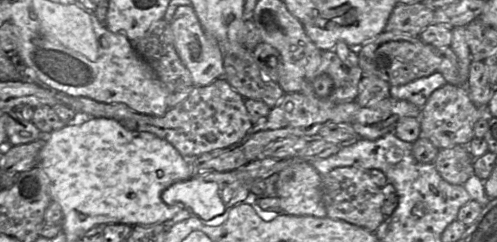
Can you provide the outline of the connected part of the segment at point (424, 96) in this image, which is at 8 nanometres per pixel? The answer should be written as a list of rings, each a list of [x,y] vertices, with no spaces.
[[[436,71],[433,74],[416,79],[405,85],[390,87],[390,96],[398,100],[406,100],[422,109],[430,95],[446,84],[443,75]]]

